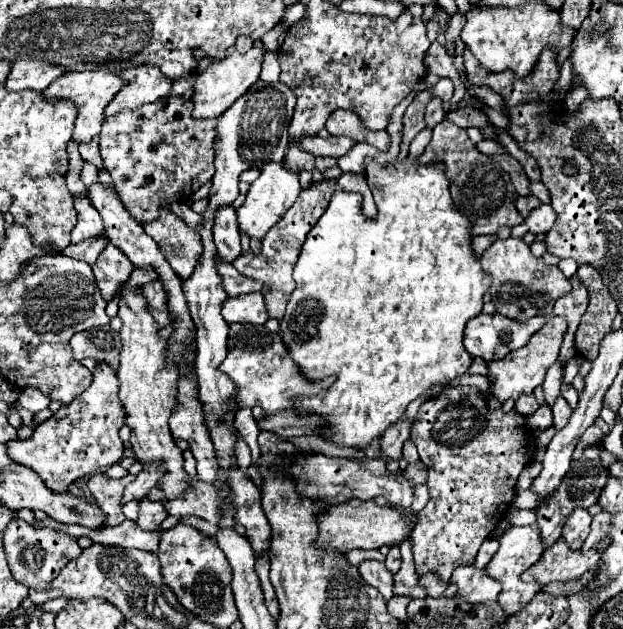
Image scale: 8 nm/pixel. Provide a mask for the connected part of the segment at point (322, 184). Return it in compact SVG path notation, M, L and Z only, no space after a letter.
M340 174L338 178L332 178L332 180L320 180L320 182L312 182L306 190L300 192L300 198L294 202L294 206L282 216L282 220L278 224L274 224L266 238L262 240L262 252L258 256L254 256L252 252L246 252L244 256L238 258L238 262L234 260L234 266L246 274L248 278L254 278L254 280L262 280L264 288L262 288L262 294L264 294L264 302L266 302L266 312L270 318L282 318L284 316L284 310L286 310L286 304L288 304L288 298L294 290L294 280L292 280L292 268L298 260L298 254L302 250L302 244L304 244L304 238L306 234L314 228L314 224L318 222L318 218L324 214L330 198L334 192L338 190L344 190L344 192L358 192L362 196L362 214L368 216L368 218L376 218L376 204L374 204L374 198L372 198L372 190L366 182L366 176L364 174Z

